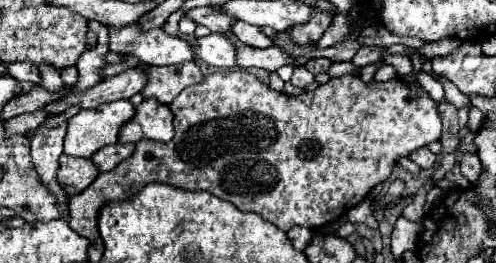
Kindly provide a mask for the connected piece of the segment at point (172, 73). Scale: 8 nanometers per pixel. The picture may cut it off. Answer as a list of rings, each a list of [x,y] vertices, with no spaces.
[[[193,61],[171,67],[151,67],[151,65],[141,67],[145,67],[147,73],[147,83],[141,89],[141,95],[145,99],[155,97],[163,105],[169,105],[185,87],[191,87],[203,79],[201,69]]]

